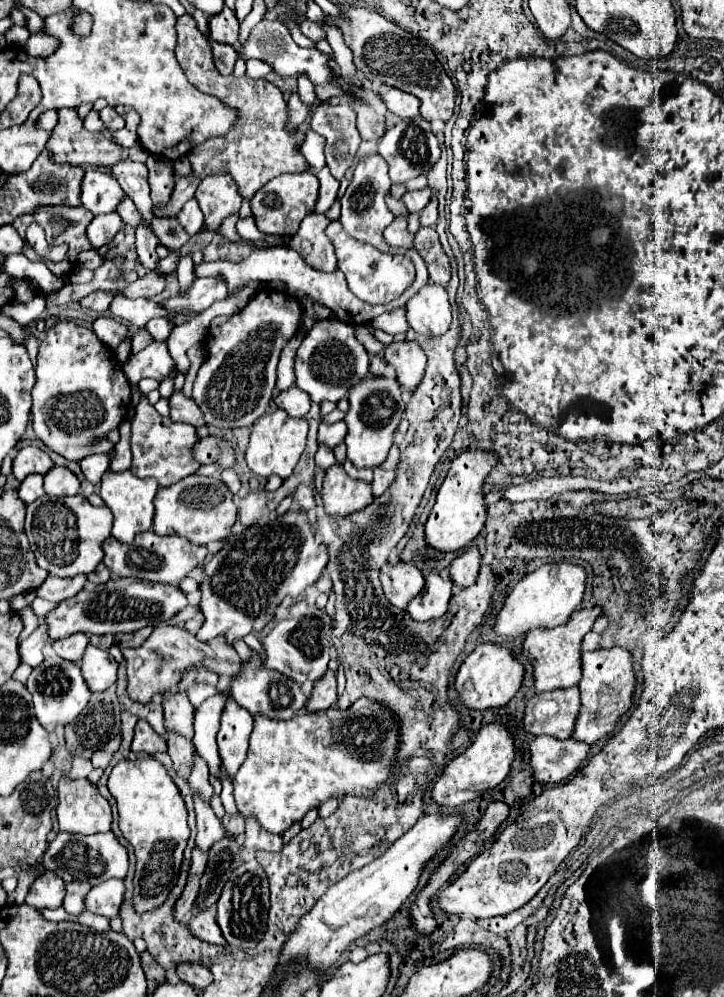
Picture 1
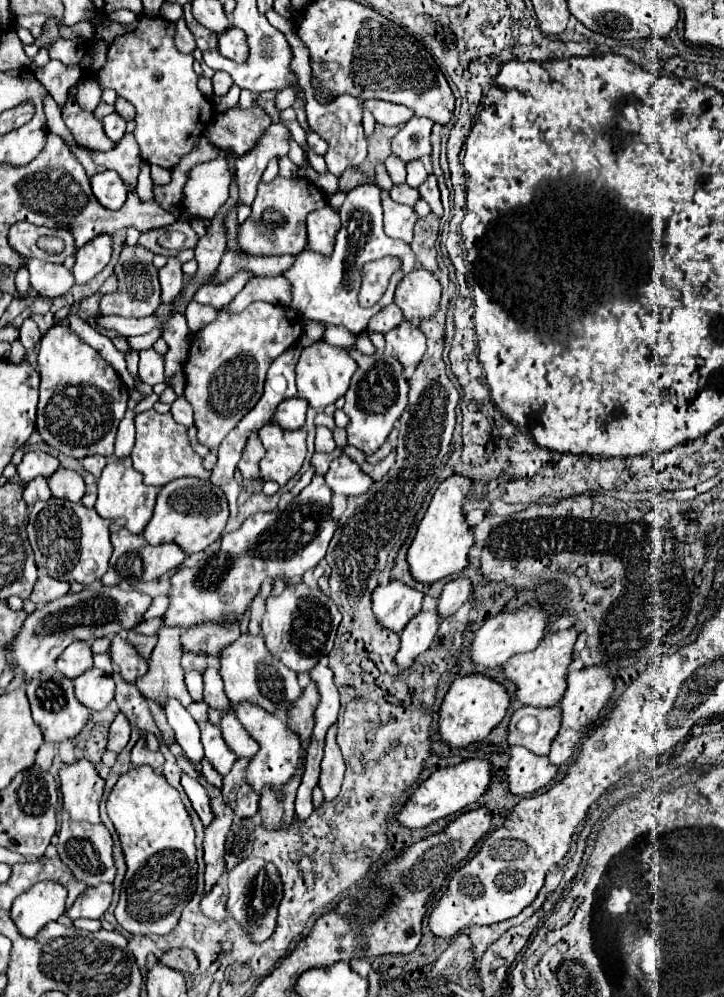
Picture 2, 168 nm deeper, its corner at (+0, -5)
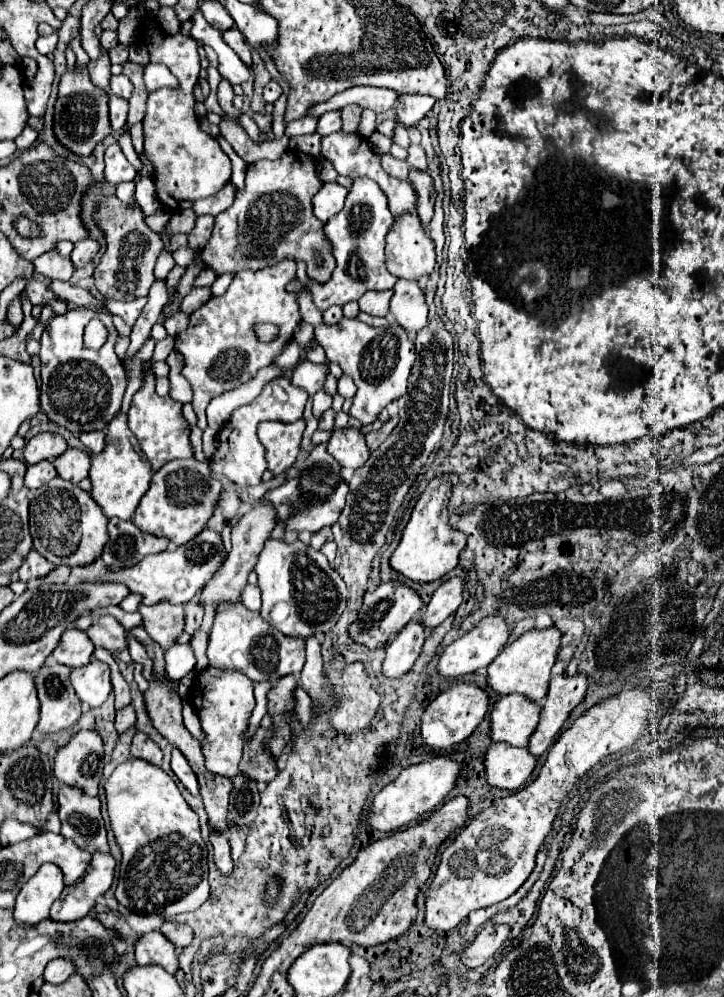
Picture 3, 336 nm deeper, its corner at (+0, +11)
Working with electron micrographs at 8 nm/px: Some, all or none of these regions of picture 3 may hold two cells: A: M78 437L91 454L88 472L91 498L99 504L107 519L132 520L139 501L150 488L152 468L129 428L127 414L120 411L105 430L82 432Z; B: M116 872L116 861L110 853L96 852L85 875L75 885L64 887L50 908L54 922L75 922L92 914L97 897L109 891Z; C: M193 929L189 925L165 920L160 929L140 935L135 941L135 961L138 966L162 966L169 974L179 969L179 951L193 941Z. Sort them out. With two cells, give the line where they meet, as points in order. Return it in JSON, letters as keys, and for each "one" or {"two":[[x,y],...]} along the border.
{"A":{"two":[[105,430],[104,446],[98,453],[94,453],[91,456]]},"B":"one","C":{"two":[[160,929],[169,940],[179,950]]}}

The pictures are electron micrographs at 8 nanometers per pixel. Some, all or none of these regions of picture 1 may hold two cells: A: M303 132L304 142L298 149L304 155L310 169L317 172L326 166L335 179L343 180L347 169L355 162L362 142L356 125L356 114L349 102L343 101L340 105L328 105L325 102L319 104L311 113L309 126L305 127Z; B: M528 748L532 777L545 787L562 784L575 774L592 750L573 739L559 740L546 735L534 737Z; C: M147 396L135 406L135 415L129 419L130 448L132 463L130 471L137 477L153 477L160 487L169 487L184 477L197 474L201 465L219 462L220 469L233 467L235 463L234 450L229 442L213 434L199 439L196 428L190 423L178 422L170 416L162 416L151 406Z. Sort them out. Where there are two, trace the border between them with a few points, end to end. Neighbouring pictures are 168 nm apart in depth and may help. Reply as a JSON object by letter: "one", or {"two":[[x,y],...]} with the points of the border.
{"A":{"two":[[308,126],[325,140],[323,153],[326,165]]},"B":"one","C":{"two":[[199,439],[193,446],[193,455],[202,464]]}}

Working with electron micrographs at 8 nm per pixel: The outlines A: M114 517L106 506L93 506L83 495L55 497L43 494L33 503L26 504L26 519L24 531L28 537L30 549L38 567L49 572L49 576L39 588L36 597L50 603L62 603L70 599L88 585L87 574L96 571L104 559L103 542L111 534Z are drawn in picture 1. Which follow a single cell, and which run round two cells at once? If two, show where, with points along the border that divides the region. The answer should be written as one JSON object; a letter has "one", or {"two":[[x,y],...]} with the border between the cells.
{"A":{"two":[[49,574],[70,577],[83,573],[86,576]]}}

